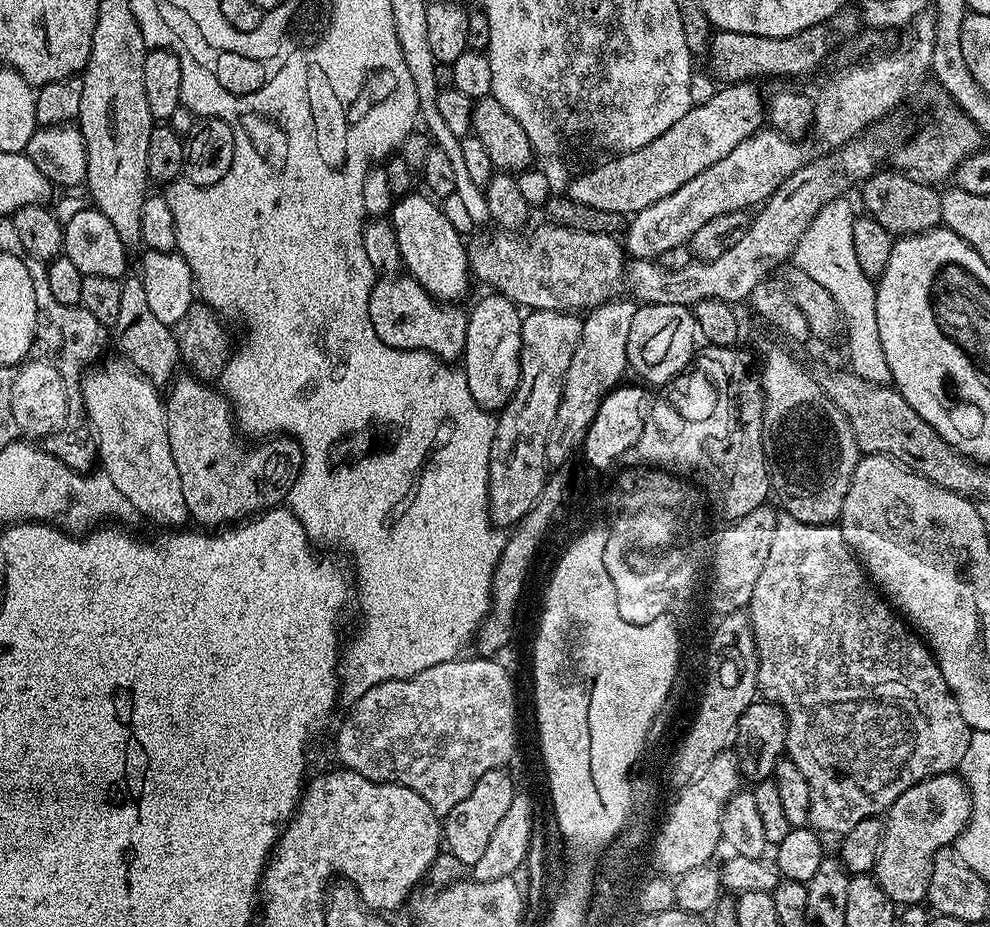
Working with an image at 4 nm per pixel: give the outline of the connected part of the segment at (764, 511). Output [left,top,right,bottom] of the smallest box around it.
[708,503,778,617]

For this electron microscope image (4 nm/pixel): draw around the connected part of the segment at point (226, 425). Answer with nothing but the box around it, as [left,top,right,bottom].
[164,374,304,530]

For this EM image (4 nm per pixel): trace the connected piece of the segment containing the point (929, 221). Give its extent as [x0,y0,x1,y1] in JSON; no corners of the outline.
[860,170,942,238]

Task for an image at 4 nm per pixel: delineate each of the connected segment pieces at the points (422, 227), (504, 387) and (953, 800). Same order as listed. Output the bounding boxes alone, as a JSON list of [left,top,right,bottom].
[[390,194,470,302],[462,294,522,413],[874,772,972,904]]

